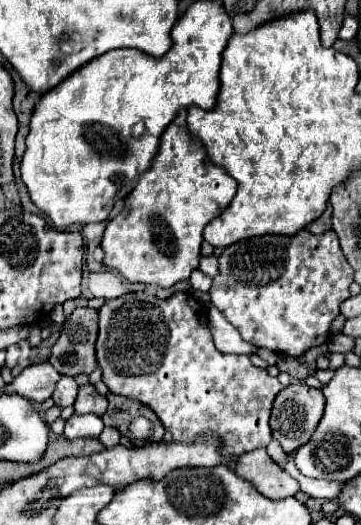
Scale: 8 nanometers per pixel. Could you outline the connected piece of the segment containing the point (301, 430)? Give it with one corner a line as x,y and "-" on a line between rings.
305,382
291,384
279,392
279,398
275,398
275,406
271,412
271,430
273,438
281,444
285,452
293,452
309,442
311,434
319,426
319,420
325,410
325,396
321,390
307,386

